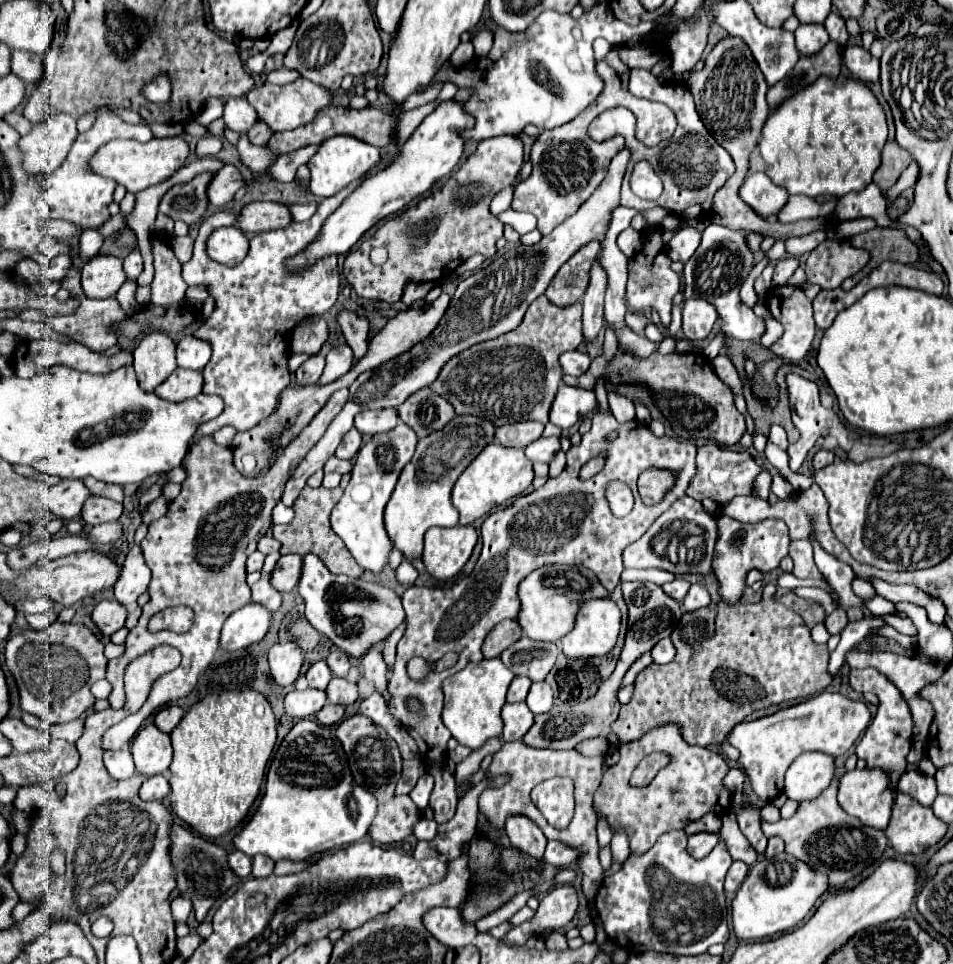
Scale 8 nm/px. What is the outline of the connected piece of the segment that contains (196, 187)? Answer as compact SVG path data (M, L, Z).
M202 173L200 177L194 177L188 183L174 185L160 199L158 211L172 219L182 219L186 225L194 225L194 223L202 221L202 217L208 209L206 187L208 187L210 179L212 179L212 175Z

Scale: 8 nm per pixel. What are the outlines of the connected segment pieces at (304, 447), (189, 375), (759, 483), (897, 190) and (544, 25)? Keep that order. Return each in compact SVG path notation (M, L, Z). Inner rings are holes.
M348 389L334 391L326 405L314 415L314 419L276 455L274 463L270 465L266 475L258 477L244 477L232 461L232 449L222 447L214 441L214 437L200 437L194 441L182 461L188 477L182 483L180 495L168 505L168 513L150 523L148 535L144 537L142 553L146 565L152 571L152 581L148 587L150 601L142 607L142 617L134 629L130 629L126 639L126 649L118 659L108 661L106 679L112 683L112 693L108 697L112 709L120 709L124 705L124 669L130 659L146 653L148 649L168 643L178 647L182 653L182 663L170 673L160 675L138 713L126 717L118 725L110 727L102 737L102 751L116 751L124 749L130 739L138 733L142 723L162 705L170 701L178 701L186 697L198 683L198 675L212 663L214 653L218 651L220 629L224 621L238 609L248 603L250 587L246 585L246 557L248 547L250 551L256 549L256 541L270 529L272 525L272 509L280 501L286 481L290 479L296 465L304 459L304 455L316 445L316 441L324 435L328 421L336 417L336 413L344 407L348 399ZM172 605L188 605L194 611L194 625L188 633L172 633L160 631L148 635L146 623L152 615L160 613Z
M174 369L172 377L164 381L154 393L166 401L184 401L190 397L196 397L202 391L202 371L192 371L192 369Z
M762 471L752 483L752 495L760 495L766 499L770 495L770 481L772 481L772 475L768 471Z
M912 161L912 163L908 165L908 169L900 175L900 179L896 181L896 185L892 185L892 189L884 193L884 199L886 199L886 201L898 199L906 189L912 189L912 187L914 187L916 179L918 179L918 165Z
M608 3L596 5L590 13L584 13L578 21L570 15L542 13L530 29L522 33L508 33L496 29L494 45L488 57L476 61L472 67L440 69L434 81L454 81L458 87L474 87L472 99L464 102L464 109L476 117L472 129L462 131L466 141L483 141L496 135L520 135L522 129L532 123L538 129L554 129L572 121L582 109L586 109L602 89L600 77L594 71L592 41L605 37L611 42L626 43L635 35L648 34L656 28L656 21L641 22L637 26L626 25L616 19ZM534 69L544 69L548 81L542 83Z

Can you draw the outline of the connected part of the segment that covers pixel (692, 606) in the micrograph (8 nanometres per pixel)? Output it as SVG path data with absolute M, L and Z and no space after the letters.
M692 585L690 591L688 591L688 597L684 597L682 601L682 607L684 611L696 611L696 609L702 609L710 603L710 593L704 585Z

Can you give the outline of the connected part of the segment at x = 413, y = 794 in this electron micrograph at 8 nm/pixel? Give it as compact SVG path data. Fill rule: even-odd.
M428 775L420 777L418 783L416 783L416 787L410 791L410 799L412 799L420 809L424 809L424 807L428 805L428 797L430 797L432 787L434 787L434 777L428 777Z

